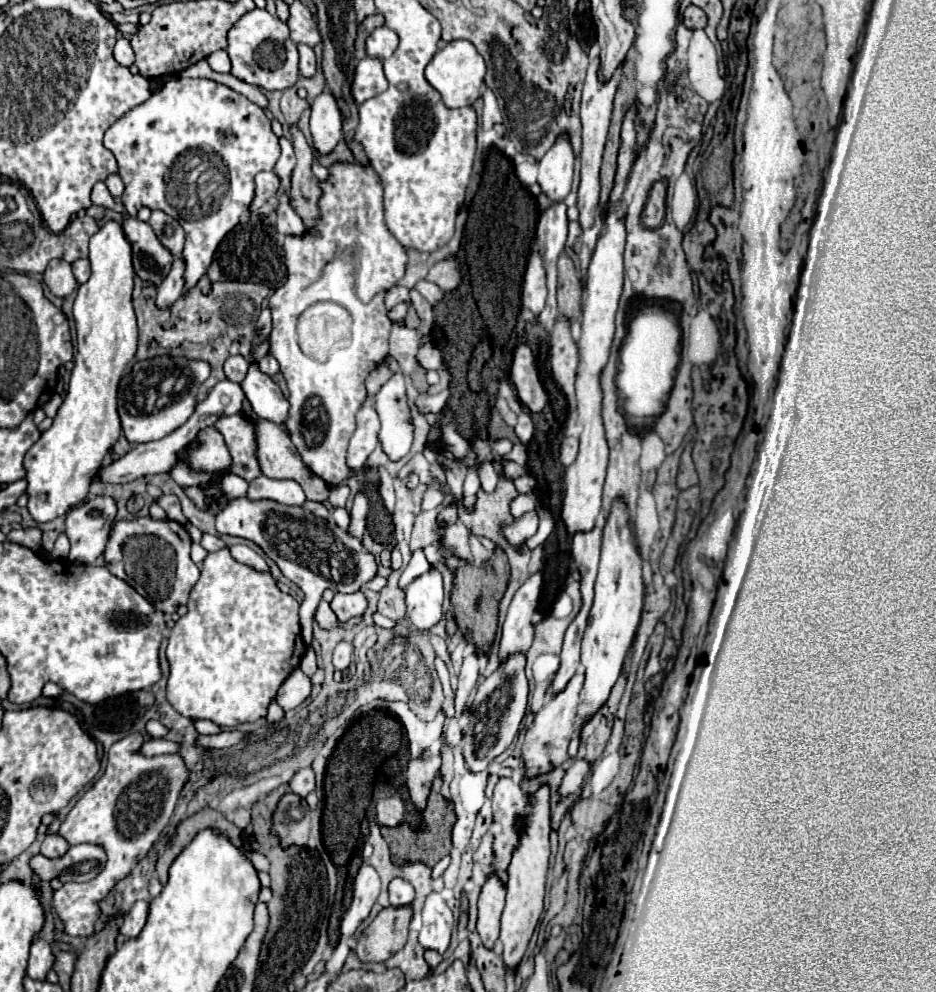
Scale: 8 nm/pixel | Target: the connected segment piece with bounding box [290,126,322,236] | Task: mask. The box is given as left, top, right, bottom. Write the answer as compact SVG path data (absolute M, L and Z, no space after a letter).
M298 126L290 128L292 132L292 144L296 150L296 168L292 172L292 184L290 184L290 204L294 204L294 210L302 218L302 222L308 226L308 230L318 236L318 220L320 220L320 210L318 210L318 200L322 196L322 188L318 178L312 174L312 162L314 154L308 142L304 140L304 134L300 132Z

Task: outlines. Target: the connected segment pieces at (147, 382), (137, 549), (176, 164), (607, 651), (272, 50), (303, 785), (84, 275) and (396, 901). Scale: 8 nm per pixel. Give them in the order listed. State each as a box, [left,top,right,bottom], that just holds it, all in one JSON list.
[[118,356,210,444],[104,518,200,612],[104,74,280,294],[568,502,644,758],[226,8,298,90],[290,768,314,796],[72,258,90,284],[390,878,414,908]]

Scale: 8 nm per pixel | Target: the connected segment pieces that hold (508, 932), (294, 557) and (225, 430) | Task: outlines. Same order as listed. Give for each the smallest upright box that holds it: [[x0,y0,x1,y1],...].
[[500,786,550,970],[204,482,376,646],[214,414,260,480]]

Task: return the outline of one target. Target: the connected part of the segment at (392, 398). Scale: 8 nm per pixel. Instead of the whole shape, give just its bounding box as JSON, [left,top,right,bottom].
[376,370,414,462]

